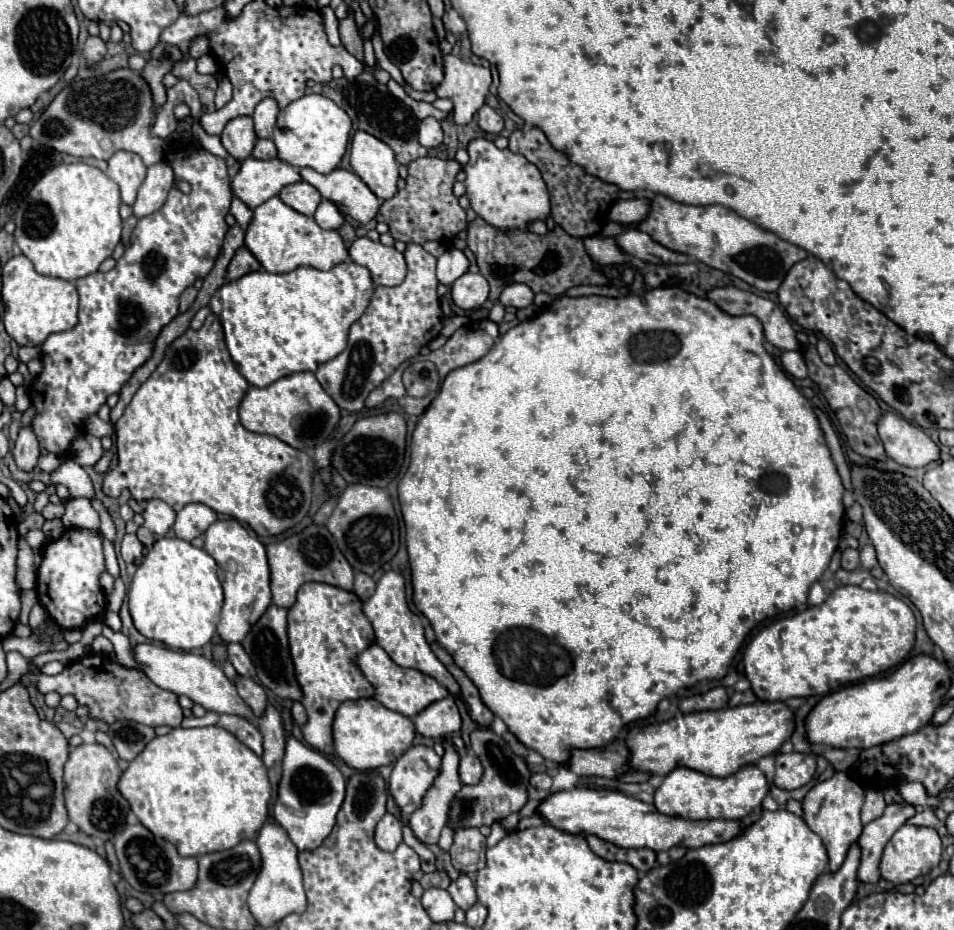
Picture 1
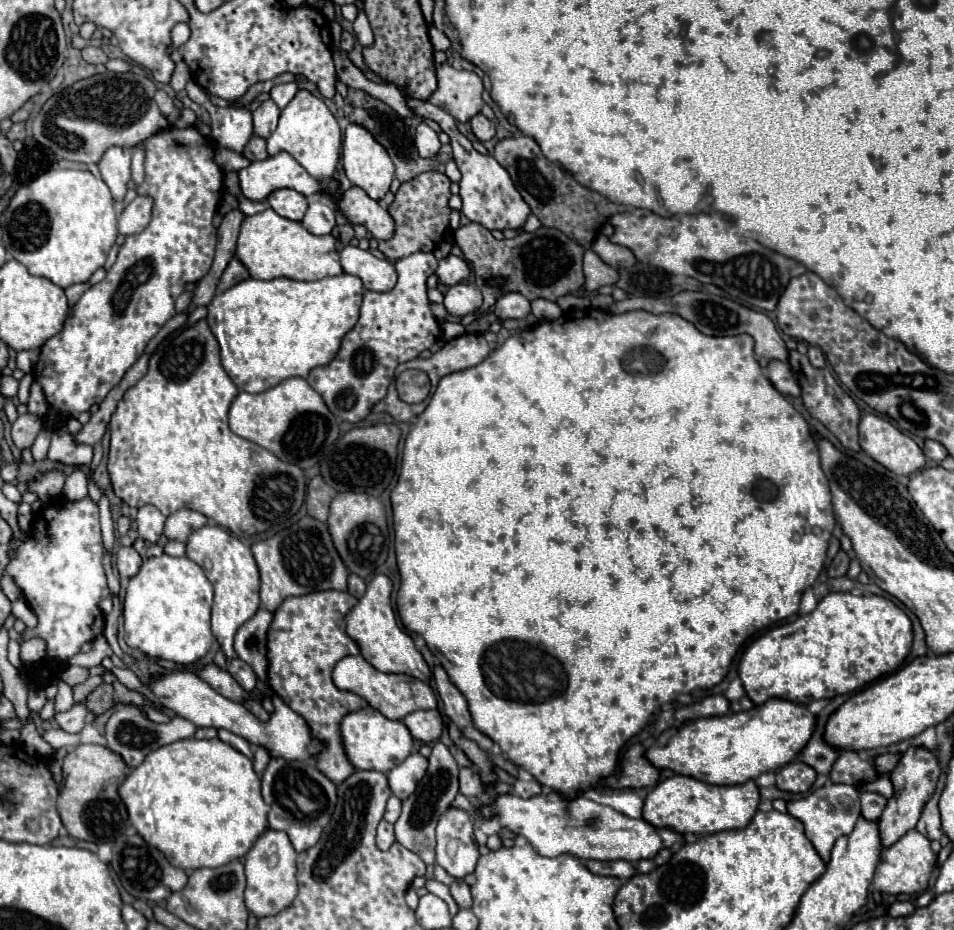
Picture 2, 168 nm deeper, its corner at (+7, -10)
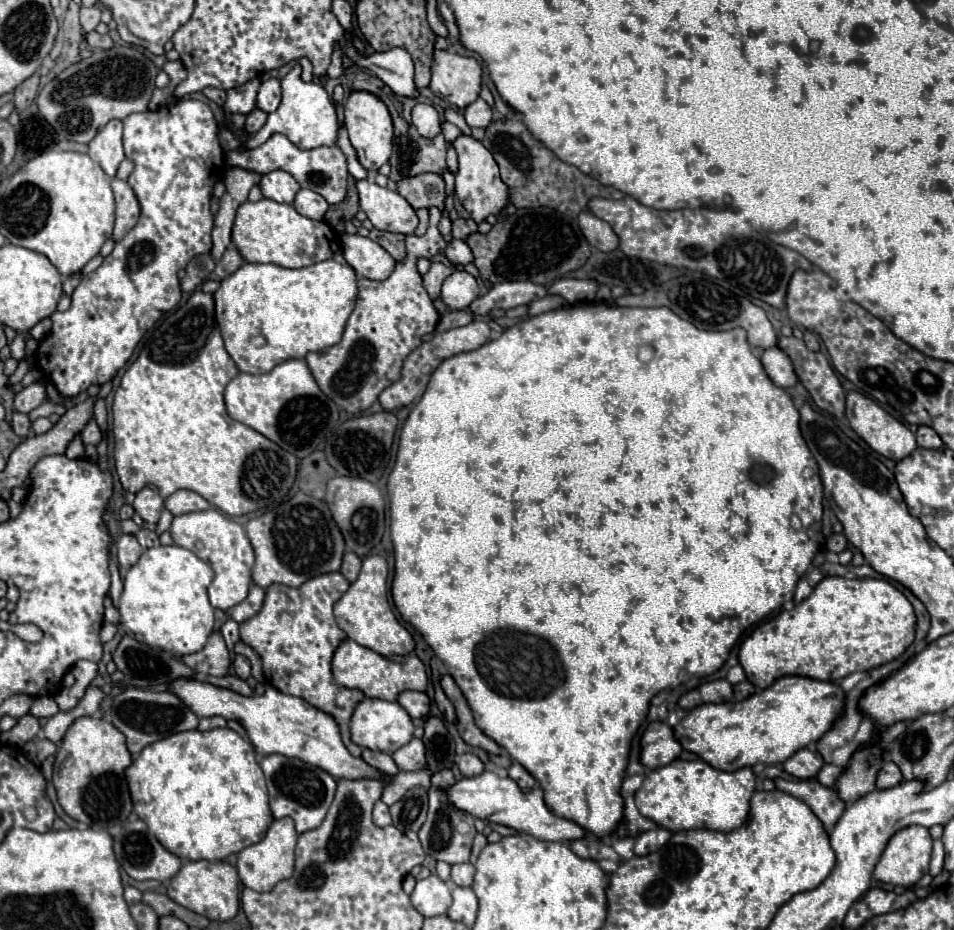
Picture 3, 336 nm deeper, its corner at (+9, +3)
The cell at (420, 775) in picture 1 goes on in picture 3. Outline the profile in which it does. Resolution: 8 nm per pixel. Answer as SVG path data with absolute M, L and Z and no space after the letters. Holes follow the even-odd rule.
M412 738L406 746L402 746L400 750L396 750L392 754L396 766L402 772L418 772L426 766L426 758L424 758L424 744L418 738Z

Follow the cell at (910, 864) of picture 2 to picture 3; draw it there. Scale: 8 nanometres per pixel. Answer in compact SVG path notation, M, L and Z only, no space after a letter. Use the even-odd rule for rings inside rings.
M906 826L890 838L874 868L874 878L886 884L912 888L922 874L928 872L930 854L932 838L928 828Z

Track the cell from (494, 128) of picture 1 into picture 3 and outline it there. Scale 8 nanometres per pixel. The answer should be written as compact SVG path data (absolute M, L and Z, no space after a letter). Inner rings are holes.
M478 98L476 102L472 102L466 108L464 118L466 118L470 128L486 128L492 122L492 110L490 110L490 106L482 98Z

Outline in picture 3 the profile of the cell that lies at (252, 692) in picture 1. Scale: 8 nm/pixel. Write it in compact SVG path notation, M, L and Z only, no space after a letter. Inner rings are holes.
M212 632L206 646L200 652L182 656L182 662L194 668L198 676L226 676L230 670L230 654L220 632Z

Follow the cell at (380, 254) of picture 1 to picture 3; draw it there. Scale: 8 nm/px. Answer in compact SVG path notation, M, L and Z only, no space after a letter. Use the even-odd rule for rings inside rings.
M360 234L342 236L342 256L358 276L370 280L386 280L396 266L396 260L380 244Z

